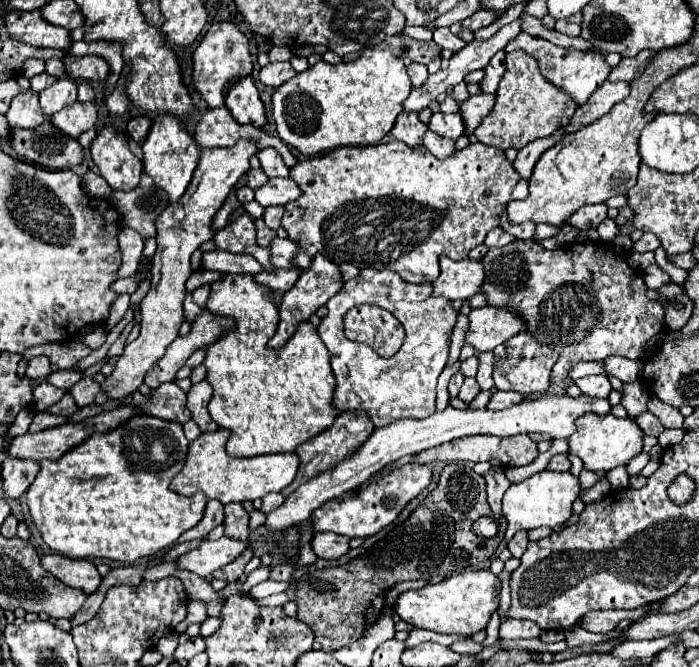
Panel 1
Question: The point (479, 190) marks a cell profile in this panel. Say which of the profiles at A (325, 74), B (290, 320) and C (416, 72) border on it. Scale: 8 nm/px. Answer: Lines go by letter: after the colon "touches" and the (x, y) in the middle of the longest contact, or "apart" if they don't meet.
A: touches (347, 145)
B: touches (323, 256)
C: apart

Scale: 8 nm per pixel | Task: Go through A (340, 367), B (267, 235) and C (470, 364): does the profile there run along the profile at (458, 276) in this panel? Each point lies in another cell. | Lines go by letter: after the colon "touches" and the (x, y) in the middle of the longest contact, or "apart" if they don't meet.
A: touches (438, 296)
B: apart
C: apart

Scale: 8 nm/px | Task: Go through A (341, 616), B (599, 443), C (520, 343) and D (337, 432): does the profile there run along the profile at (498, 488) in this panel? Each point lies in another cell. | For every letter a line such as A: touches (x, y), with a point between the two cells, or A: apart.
A: touches (486, 494)
B: apart
C: apart
D: apart

